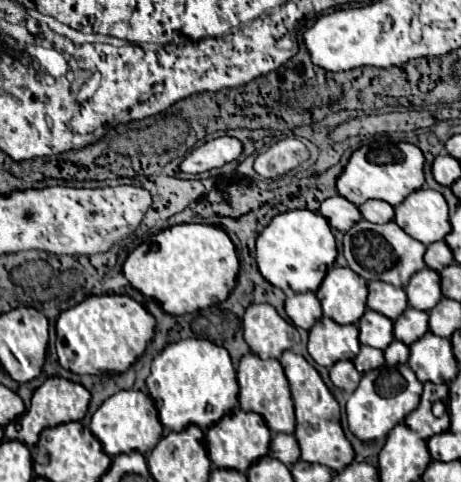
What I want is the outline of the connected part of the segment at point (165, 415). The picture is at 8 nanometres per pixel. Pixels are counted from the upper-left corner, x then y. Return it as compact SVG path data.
M183 339L167 345L153 359L147 387L159 411L159 421L169 431L183 431L189 425L209 429L215 421L219 421L219 417L227 415L235 407L239 393L227 349L205 339Z

